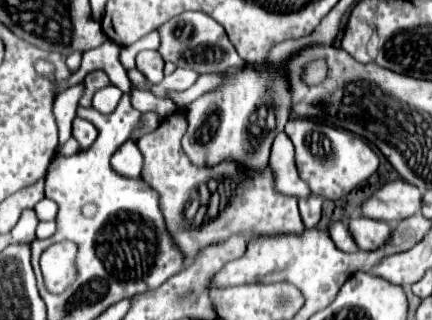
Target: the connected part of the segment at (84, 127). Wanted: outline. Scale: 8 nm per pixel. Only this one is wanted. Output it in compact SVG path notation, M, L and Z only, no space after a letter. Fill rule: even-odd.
M76 117L74 119L74 127L72 127L72 135L74 135L74 139L78 139L82 149L88 149L96 141L98 131L96 131L96 127L90 121Z

